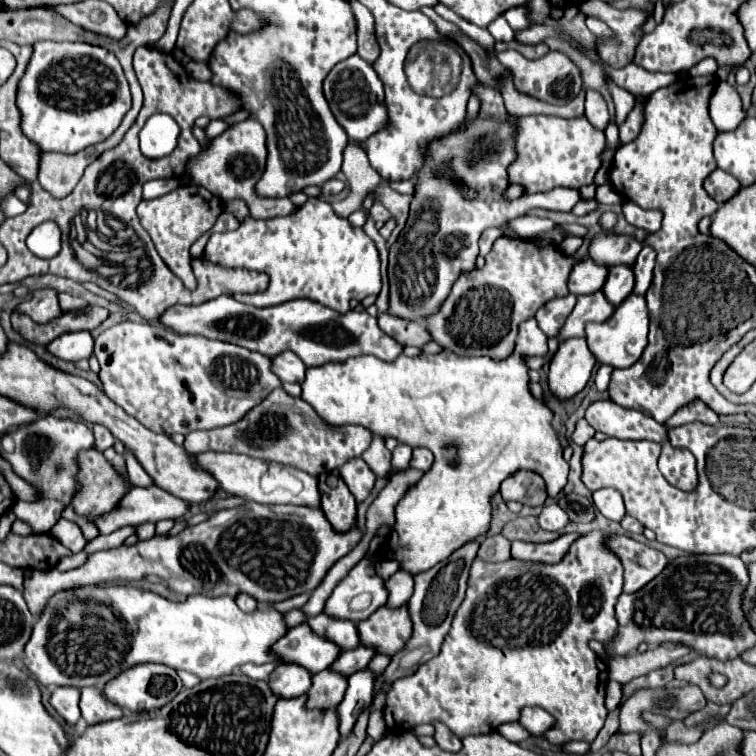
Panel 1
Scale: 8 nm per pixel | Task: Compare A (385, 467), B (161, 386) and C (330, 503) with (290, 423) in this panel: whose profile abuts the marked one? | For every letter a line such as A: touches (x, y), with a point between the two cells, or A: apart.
A: touches (368, 447)
B: touches (234, 421)
C: touches (327, 471)

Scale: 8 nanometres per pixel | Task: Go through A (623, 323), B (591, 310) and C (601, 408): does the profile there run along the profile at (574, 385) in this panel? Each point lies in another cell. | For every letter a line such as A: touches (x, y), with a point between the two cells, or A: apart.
A: touches (589, 349)
B: touches (572, 337)
C: apart

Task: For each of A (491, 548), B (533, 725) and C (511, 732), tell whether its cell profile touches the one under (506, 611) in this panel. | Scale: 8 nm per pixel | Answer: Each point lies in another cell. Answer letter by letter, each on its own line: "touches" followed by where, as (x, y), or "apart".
A: touches (491, 561)
B: touches (543, 709)
C: touches (504, 723)

